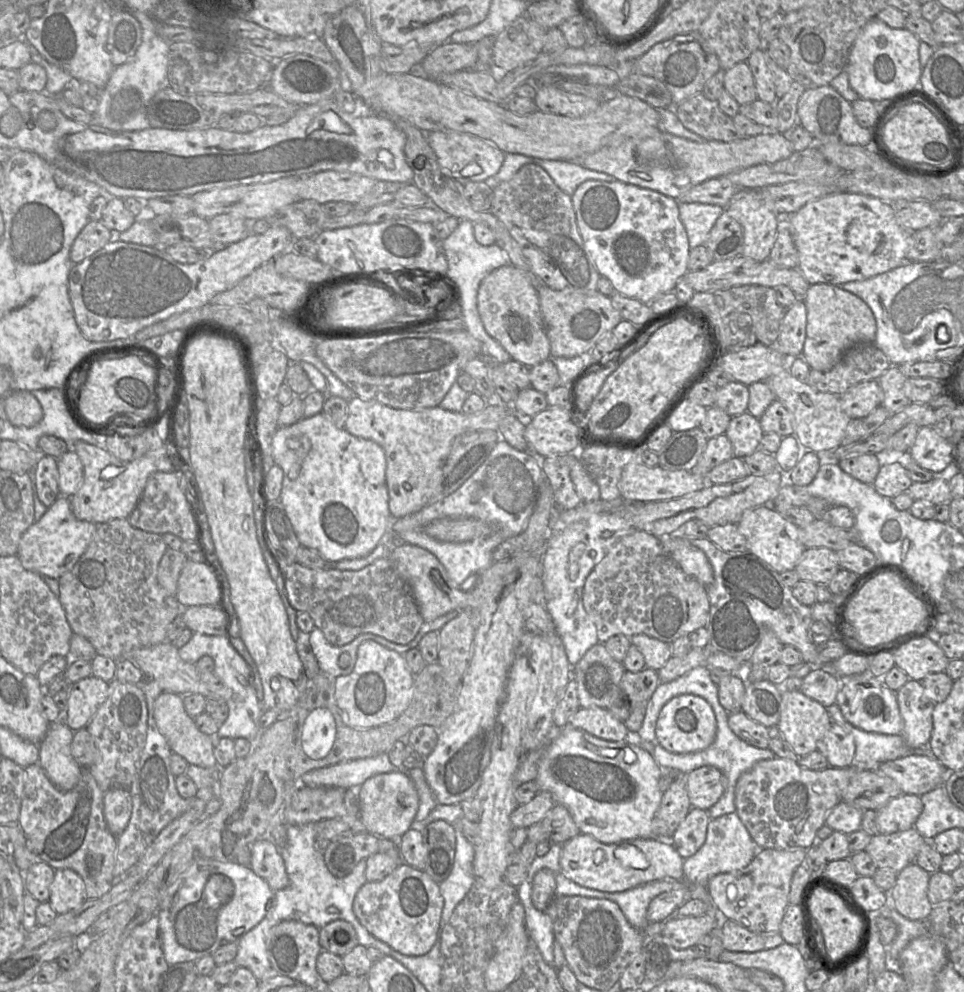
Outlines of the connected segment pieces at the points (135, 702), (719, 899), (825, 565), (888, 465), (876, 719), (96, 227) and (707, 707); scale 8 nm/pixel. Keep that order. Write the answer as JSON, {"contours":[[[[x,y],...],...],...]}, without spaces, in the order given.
{"contours":[[[[117,678],[110,681],[107,699],[85,727],[97,748],[97,760],[88,770],[103,792],[114,787],[129,789],[145,744],[147,720],[146,698],[140,686]]],[[[759,849],[745,868],[712,877],[707,890],[720,917],[732,920],[753,933],[779,933],[788,906],[791,880],[797,867],[805,862],[806,850]]],[[[806,548],[794,569],[800,580],[827,585],[840,570],[836,552],[831,549]]],[[[883,460],[872,486],[880,495],[893,498],[907,491],[912,483],[907,470],[900,462]]],[[[868,671],[842,679],[836,697],[845,719],[854,727],[867,732],[888,735],[902,735],[902,717],[899,711],[896,692],[889,689],[882,678],[877,678]]],[[[89,221],[80,231],[70,249],[72,264],[82,262],[103,248],[111,239],[110,230],[101,221]]],[[[682,694],[668,701],[660,711],[656,724],[656,740],[667,751],[693,753],[708,748],[715,740],[717,722],[711,705],[702,697]]]]}

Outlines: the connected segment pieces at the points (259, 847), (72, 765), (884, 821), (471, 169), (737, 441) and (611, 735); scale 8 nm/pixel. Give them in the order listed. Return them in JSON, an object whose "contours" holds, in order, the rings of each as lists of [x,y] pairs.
{"contours":[[[[257,839],[251,845],[250,868],[264,879],[273,891],[284,889],[289,884],[280,848],[271,839]]],[[[63,719],[50,723],[39,744],[39,764],[50,781],[60,790],[73,789],[81,776],[82,767],[71,755],[72,731]]],[[[901,794],[876,810],[879,834],[891,834],[913,828],[923,811],[921,797]]],[[[433,131],[426,134],[440,167],[463,184],[484,182],[496,175],[503,165],[505,153],[493,143],[487,143],[475,135],[455,131]]],[[[745,411],[731,417],[725,435],[732,443],[734,456],[743,459],[759,449],[764,431],[759,418]]],[[[581,707],[570,718],[567,726],[581,729],[607,741],[624,741],[628,733],[624,722],[615,718],[606,708]]]]}

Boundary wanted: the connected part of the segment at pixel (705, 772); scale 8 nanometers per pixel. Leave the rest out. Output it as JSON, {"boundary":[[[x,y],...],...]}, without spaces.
{"boundary":[[[702,766],[684,775],[693,808],[709,810],[727,787],[727,778],[714,766]]]}

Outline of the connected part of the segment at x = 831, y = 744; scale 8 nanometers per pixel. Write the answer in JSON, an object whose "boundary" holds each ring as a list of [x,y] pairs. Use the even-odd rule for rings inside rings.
{"boundary":[[[835,723],[818,740],[817,750],[824,755],[830,767],[844,768],[854,763],[854,737]]]}

